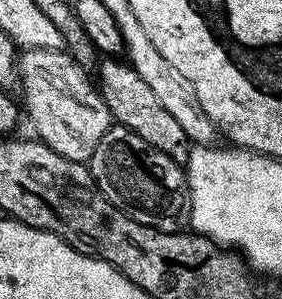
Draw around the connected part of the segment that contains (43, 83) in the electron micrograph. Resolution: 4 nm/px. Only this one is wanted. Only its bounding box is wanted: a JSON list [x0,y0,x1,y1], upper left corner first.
[17,50,112,163]

